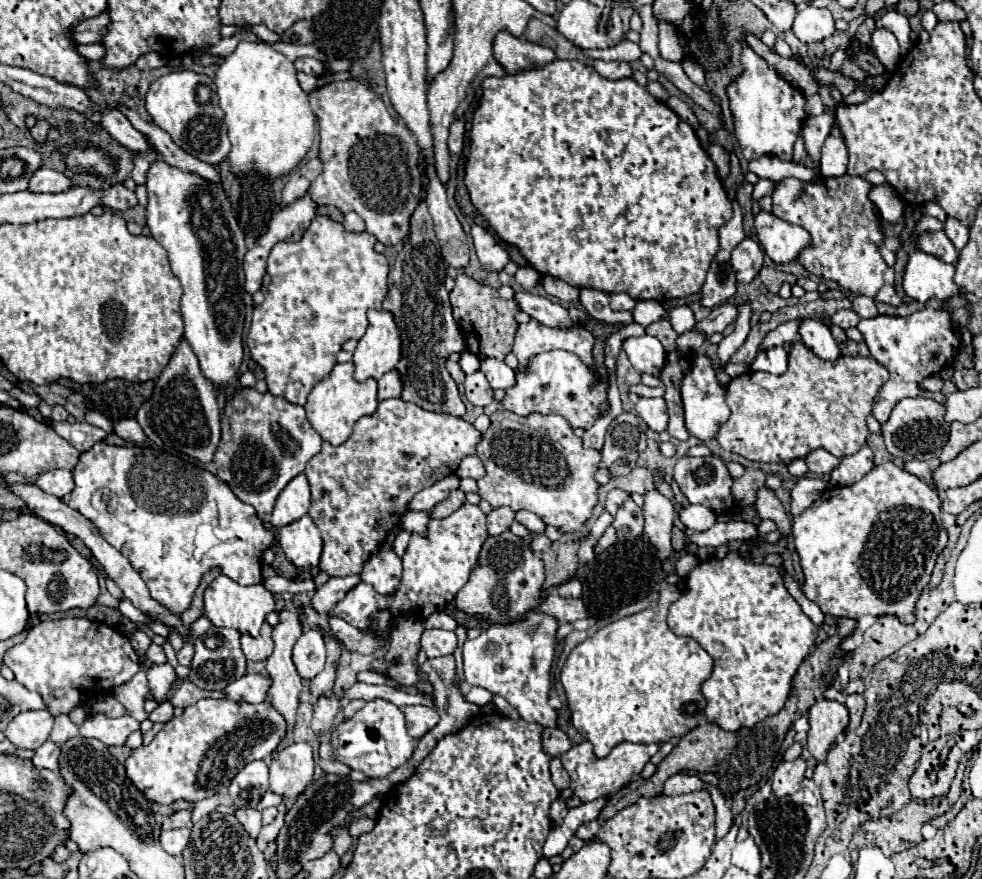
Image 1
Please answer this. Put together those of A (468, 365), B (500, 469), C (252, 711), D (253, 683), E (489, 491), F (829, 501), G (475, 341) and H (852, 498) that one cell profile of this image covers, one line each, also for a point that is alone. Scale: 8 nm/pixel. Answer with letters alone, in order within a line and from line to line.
A
B E
C
D
F H
G

